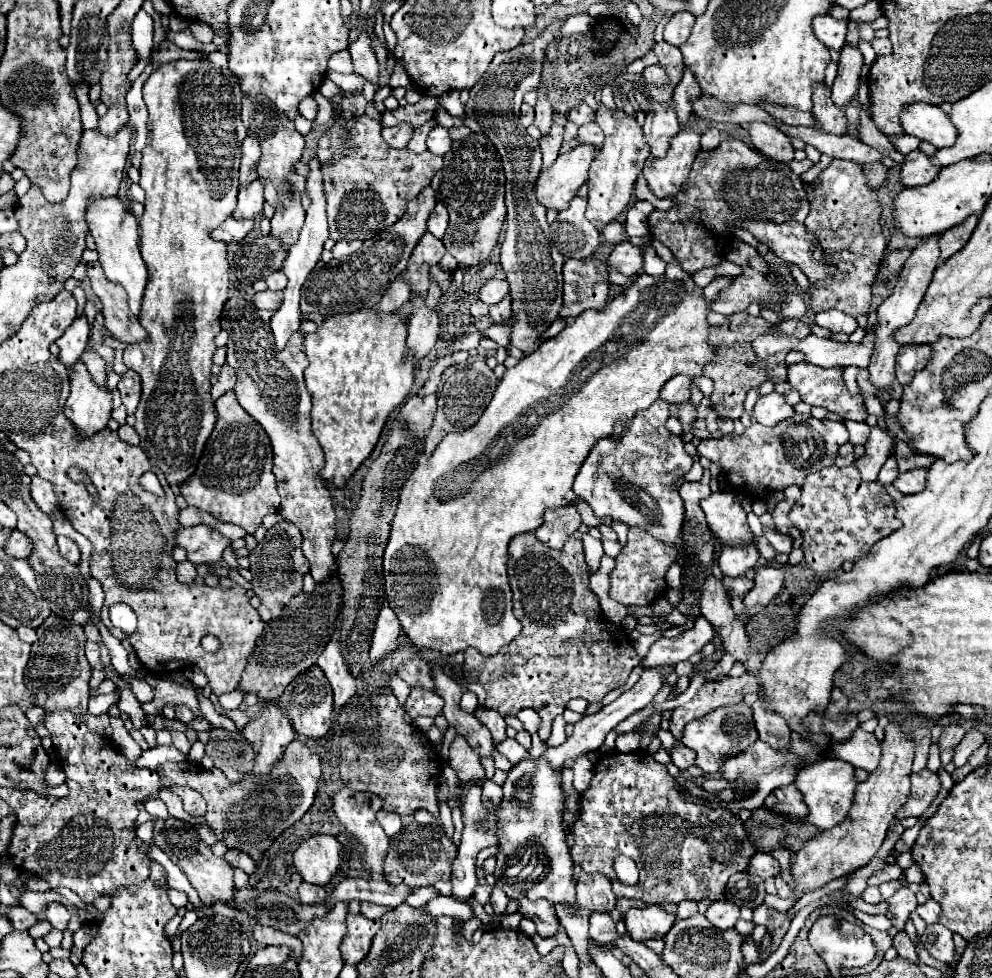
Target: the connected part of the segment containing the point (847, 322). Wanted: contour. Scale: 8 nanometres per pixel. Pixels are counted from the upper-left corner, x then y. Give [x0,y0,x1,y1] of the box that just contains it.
[816,310,858,334]

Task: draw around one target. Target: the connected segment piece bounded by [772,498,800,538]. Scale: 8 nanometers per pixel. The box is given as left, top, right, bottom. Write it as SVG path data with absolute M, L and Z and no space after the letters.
M788 498L780 500L780 502L776 504L774 512L772 512L772 518L774 518L774 524L776 524L776 530L778 530L778 532L784 532L784 534L790 534L792 538L798 538L798 536L800 536L800 530L798 530L798 528L790 522L790 518L788 518L788 512L792 510L794 504L796 504L796 502L794 502L794 500L788 500Z

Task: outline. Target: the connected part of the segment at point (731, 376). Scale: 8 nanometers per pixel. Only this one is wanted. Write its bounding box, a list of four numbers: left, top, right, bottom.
[704,312,786,418]

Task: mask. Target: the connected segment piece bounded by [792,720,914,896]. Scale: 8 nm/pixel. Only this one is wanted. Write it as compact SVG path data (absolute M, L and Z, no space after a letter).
M892 720L886 728L886 738L882 742L882 760L876 772L872 772L866 782L858 784L856 802L846 822L824 830L822 834L816 834L816 838L804 842L802 850L792 856L792 878L796 882L796 888L792 890L794 896L798 896L800 892L816 890L834 878L846 876L852 870L866 866L876 856L890 824L894 822L898 808L908 800L912 760L914 746L906 736L906 724Z

